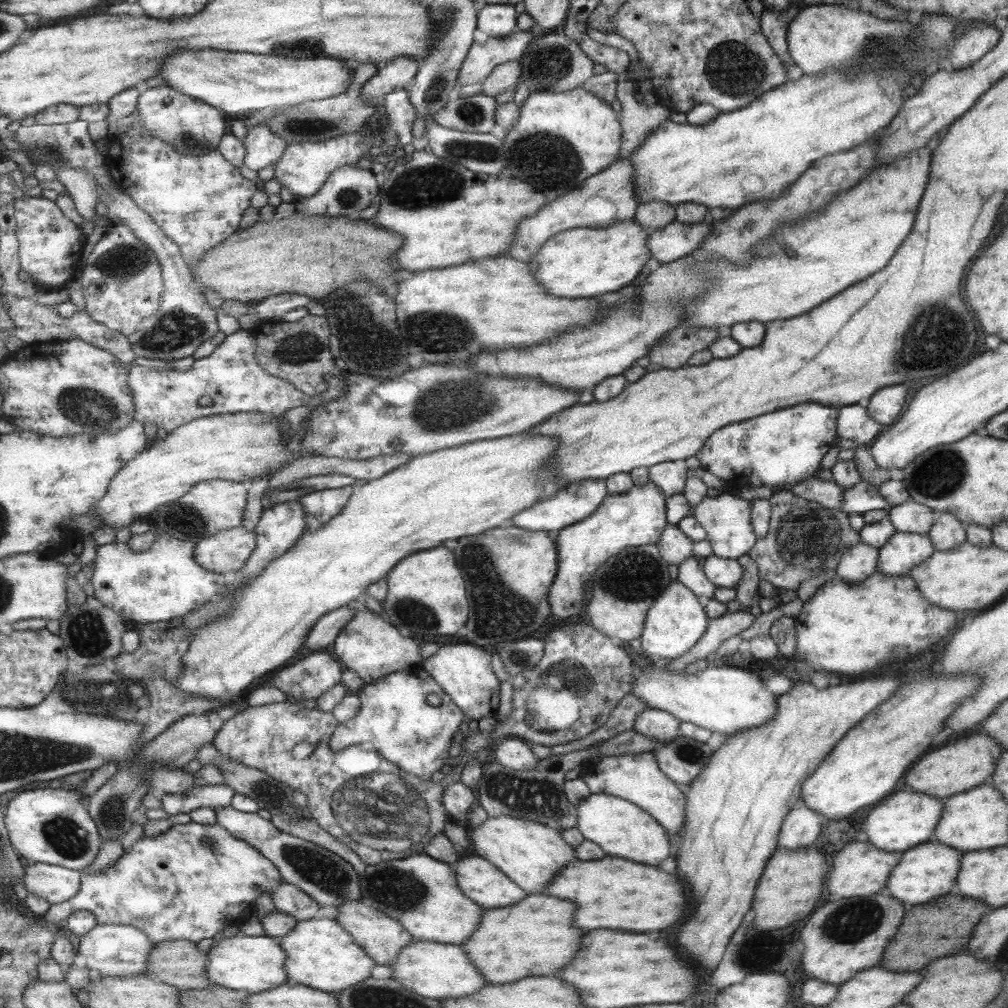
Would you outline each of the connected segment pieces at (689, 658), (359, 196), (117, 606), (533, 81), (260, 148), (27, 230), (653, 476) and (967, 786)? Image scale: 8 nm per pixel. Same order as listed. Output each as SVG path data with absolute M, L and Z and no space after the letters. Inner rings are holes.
M750 610L730 612L719 616L719 618L710 619L704 636L692 645L692 648L688 649L684 655L670 660L666 669L674 671L674 673L683 672L689 664L706 659L706 656L716 651L727 638L744 632L752 627L754 622L755 616L750 613Z
M344 166L334 171L328 183L313 197L296 198L297 211L315 215L332 215L337 217L358 218L362 211L375 202L376 197L382 194L382 186L378 182L378 176L372 169L359 168L358 166Z
M160 530L155 546L147 552L135 552L129 546L129 543L117 541L107 544L107 546L98 548L97 560L94 562L96 572L94 572L92 582L96 590L96 596L125 618L143 625L172 621L186 616L194 610L200 610L202 606L223 594L230 579L226 574L204 568L200 565L200 562L197 562L196 554L196 542L176 538L176 536L172 536L164 530Z
M566 33L550 34L532 42L528 54L522 60L524 64L523 82L532 93L540 91L566 92L586 86L594 76L595 61L586 54L581 42L569 38Z
M266 122L252 127L244 142L249 151L246 166L257 172L279 163L291 146L288 140L274 132Z
M23 196L15 202L15 205L23 270L32 276L35 285L41 290L62 291L67 289L72 280L81 276L82 251L88 235L80 229L76 222L64 214L64 210L55 200L44 196Z
M683 459L653 464L648 472L649 480L667 497L684 493L688 471Z
M981 731L978 734L972 732L972 736L960 738L952 746L934 750L928 756L924 756L920 762L916 762L914 768L906 774L906 784L918 792L924 792L936 798L946 798L946 796L970 790L988 782L1003 751L992 736Z

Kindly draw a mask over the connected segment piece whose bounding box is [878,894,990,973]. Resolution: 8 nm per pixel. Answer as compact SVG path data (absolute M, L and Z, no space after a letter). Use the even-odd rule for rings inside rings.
M946 894L926 902L910 906L910 912L902 919L898 932L892 939L878 966L893 972L915 972L923 970L928 964L940 957L962 953L968 948L974 927L989 912L988 904L968 896ZM914 908L914 910L912 910Z

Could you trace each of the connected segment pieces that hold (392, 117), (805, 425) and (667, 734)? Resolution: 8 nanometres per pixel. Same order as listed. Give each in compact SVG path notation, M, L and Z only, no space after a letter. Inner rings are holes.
M410 88L386 95L383 103L389 114L390 125L399 135L398 140L404 147L409 144L414 145L414 126L418 120L418 109L412 103Z
M807 402L756 416L754 418L728 424L712 432L704 446L697 454L701 468L708 470L730 485L744 481L747 486L790 487L800 481L815 476L820 468L824 455L832 448L836 440L836 426L840 414L840 406L824 406L820 403Z
M646 707L644 711L638 713L633 729L666 744L678 737L680 723L681 720L669 712Z

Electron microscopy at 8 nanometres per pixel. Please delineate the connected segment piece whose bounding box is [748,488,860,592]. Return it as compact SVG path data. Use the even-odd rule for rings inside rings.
M781 488L769 499L772 506L768 534L758 538L748 556L756 561L764 592L779 588L797 591L798 587L822 571L837 569L846 550L860 542L860 535L849 524L849 514L795 496Z

